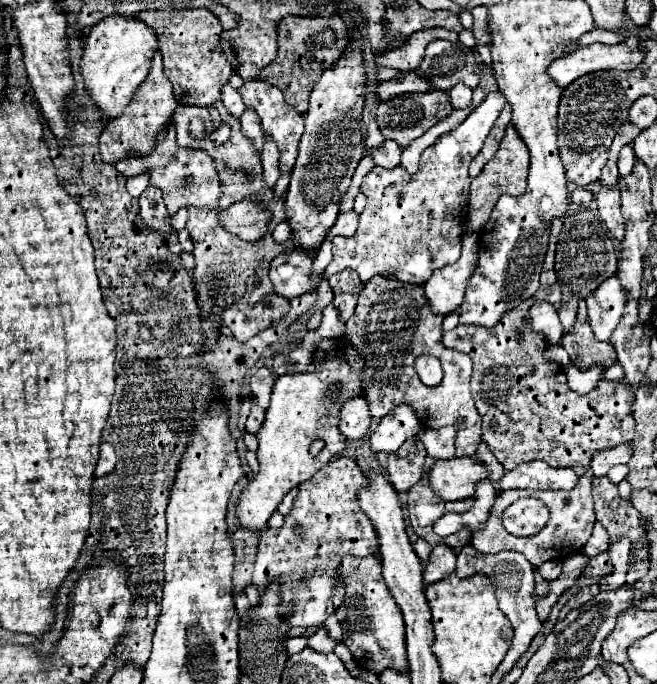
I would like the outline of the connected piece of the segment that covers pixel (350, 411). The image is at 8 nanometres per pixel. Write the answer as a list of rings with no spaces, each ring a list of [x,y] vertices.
[[[364,396],[346,400],[340,414],[340,432],[350,440],[362,440],[370,434],[372,416],[368,412],[368,404]]]

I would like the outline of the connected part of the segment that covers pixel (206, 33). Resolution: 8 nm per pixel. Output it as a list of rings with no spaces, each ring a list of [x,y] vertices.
[[[204,8],[172,10],[172,12],[138,12],[138,18],[158,34],[164,74],[172,82],[178,104],[212,108],[220,100],[220,90],[232,76],[234,68],[224,58],[220,48],[222,26],[218,18]]]

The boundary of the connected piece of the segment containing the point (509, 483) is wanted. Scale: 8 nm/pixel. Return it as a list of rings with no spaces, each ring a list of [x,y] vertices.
[[[532,460],[528,464],[520,464],[518,468],[506,472],[500,480],[504,490],[510,488],[532,488],[532,490],[554,490],[554,488],[574,488],[578,484],[578,476],[570,468],[552,468],[542,460]]]

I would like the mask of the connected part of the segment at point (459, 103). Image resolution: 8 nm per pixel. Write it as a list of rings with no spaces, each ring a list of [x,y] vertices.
[[[456,84],[448,94],[450,94],[450,102],[454,108],[466,108],[472,102],[472,90],[464,84]]]

